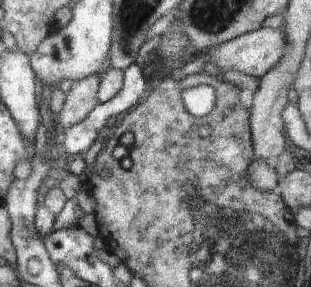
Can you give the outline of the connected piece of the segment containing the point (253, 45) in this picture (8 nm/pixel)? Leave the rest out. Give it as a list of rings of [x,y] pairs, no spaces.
[[[282,25],[278,29],[262,27],[253,32],[248,32],[243,36],[238,36],[235,40],[230,40],[205,53],[211,55],[211,61],[221,67],[221,69],[219,69],[221,72],[234,70],[249,75],[255,75],[260,70],[279,65],[286,53],[287,47],[288,43],[286,42],[286,35],[284,34]]]

